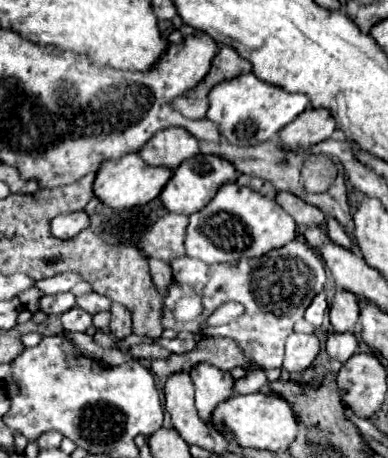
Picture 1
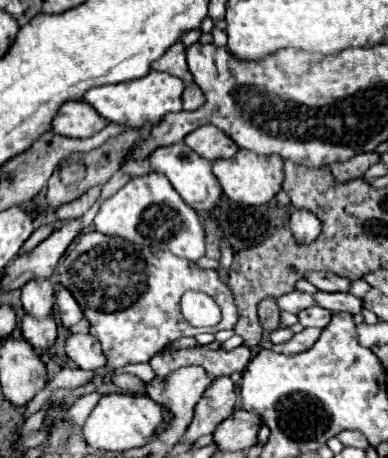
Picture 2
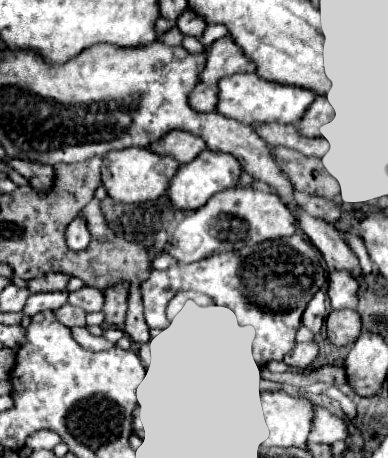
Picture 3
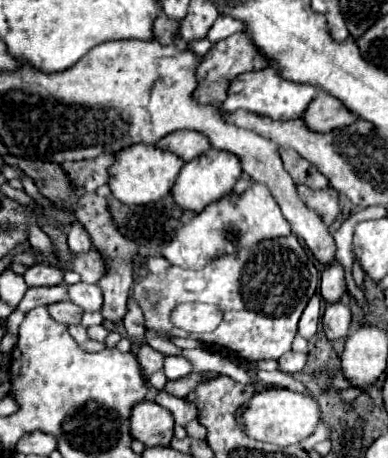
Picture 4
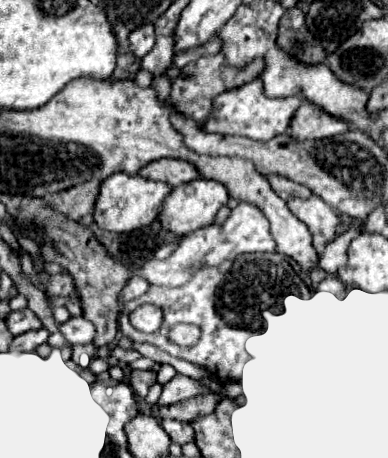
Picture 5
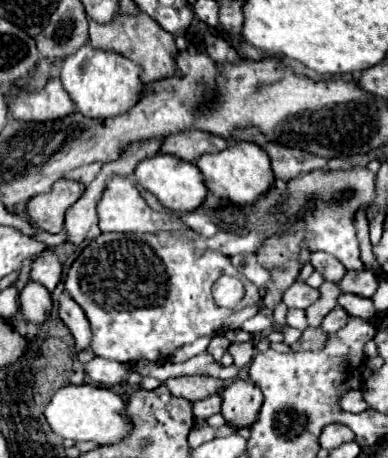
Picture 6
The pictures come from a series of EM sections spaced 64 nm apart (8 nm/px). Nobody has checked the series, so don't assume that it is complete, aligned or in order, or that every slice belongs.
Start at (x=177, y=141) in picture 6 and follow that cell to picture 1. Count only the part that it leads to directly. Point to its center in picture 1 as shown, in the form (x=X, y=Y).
(x=167, y=150)

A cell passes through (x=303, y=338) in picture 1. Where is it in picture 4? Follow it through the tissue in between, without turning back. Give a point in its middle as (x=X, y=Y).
(x=292, y=362)

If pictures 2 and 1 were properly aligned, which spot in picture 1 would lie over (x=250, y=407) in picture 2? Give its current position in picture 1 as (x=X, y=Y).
(x=153, y=419)

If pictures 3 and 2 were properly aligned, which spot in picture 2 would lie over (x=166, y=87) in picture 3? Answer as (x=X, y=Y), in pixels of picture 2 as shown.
(x=219, y=87)

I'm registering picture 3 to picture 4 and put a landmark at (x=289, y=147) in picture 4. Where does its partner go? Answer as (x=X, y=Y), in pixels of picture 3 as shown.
(x=294, y=149)

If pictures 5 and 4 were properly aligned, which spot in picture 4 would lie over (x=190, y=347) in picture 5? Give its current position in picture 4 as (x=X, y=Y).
(x=203, y=328)

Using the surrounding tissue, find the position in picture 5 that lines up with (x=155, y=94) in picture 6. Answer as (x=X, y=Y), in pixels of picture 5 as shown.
(x=205, y=123)

